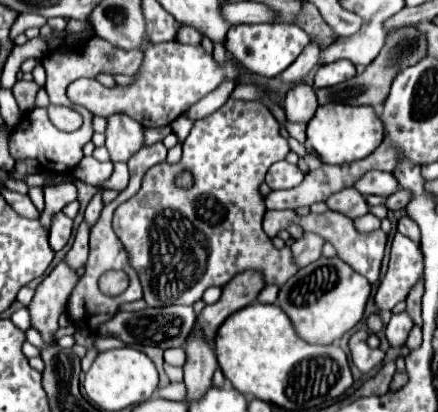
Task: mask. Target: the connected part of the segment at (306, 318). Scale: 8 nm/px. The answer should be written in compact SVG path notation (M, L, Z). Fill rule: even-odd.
M321 256L289 278L277 296L277 306L291 318L299 336L313 344L335 344L361 318L371 292L371 284L339 258Z

